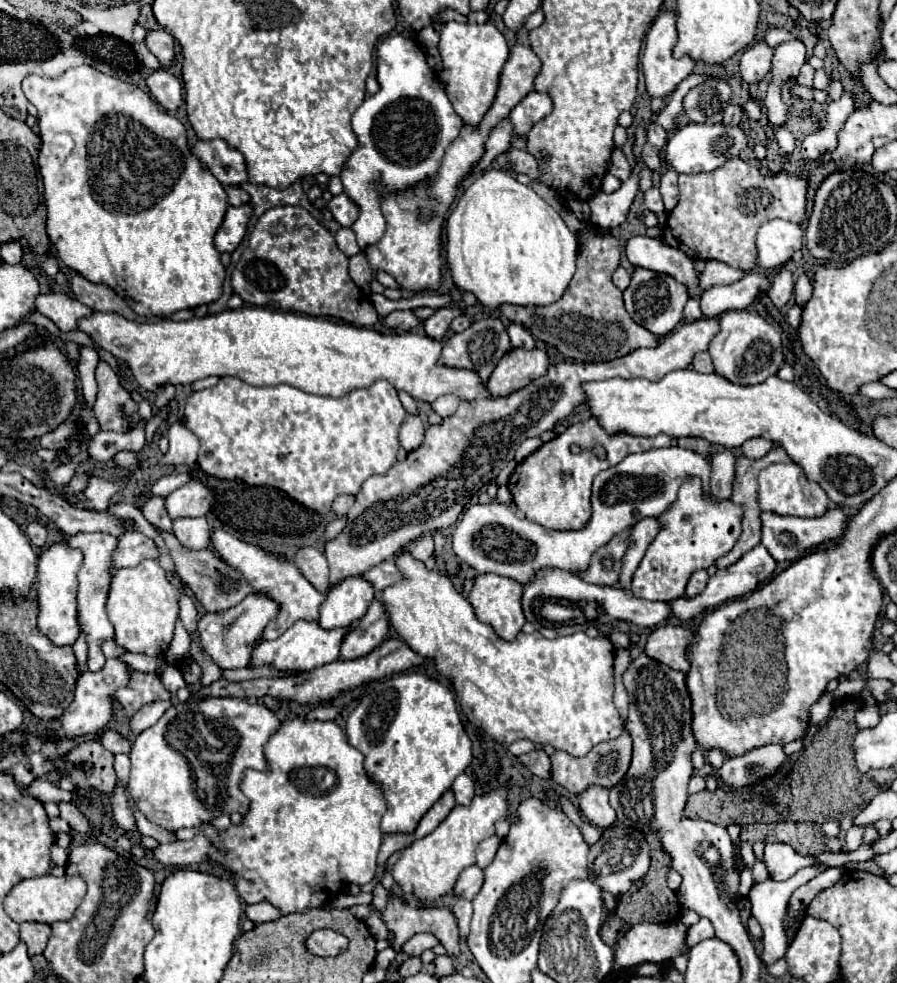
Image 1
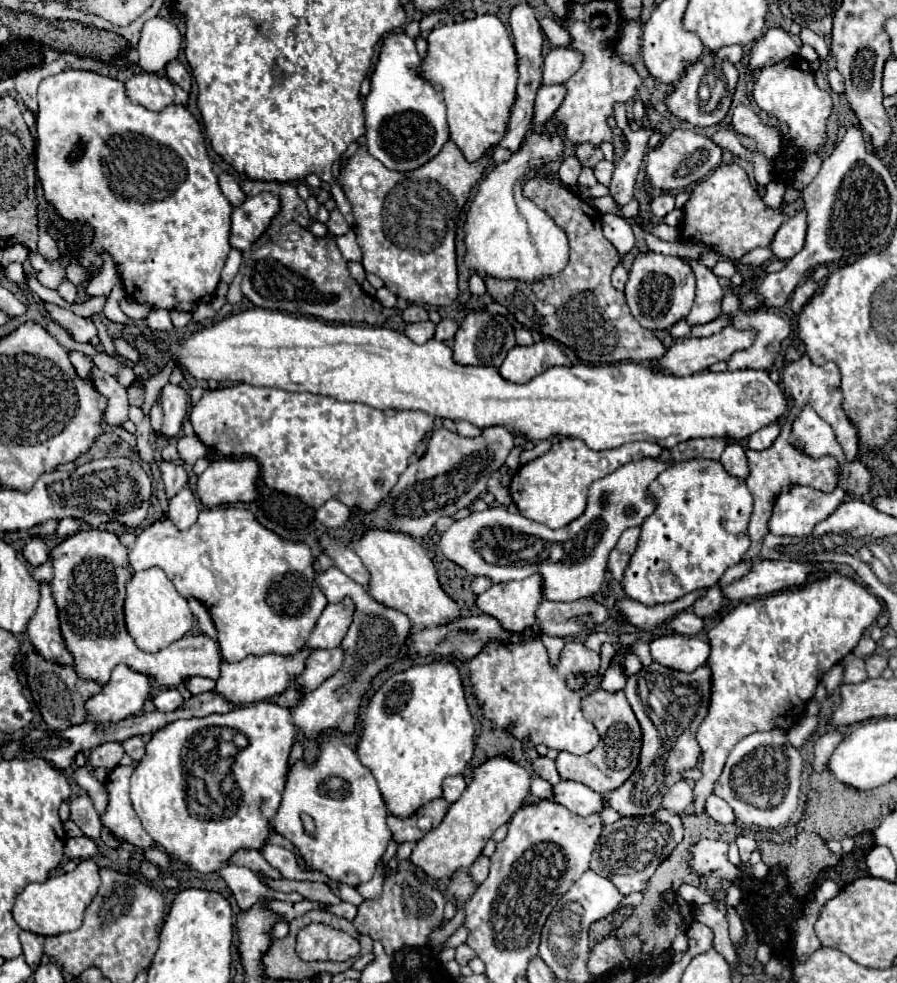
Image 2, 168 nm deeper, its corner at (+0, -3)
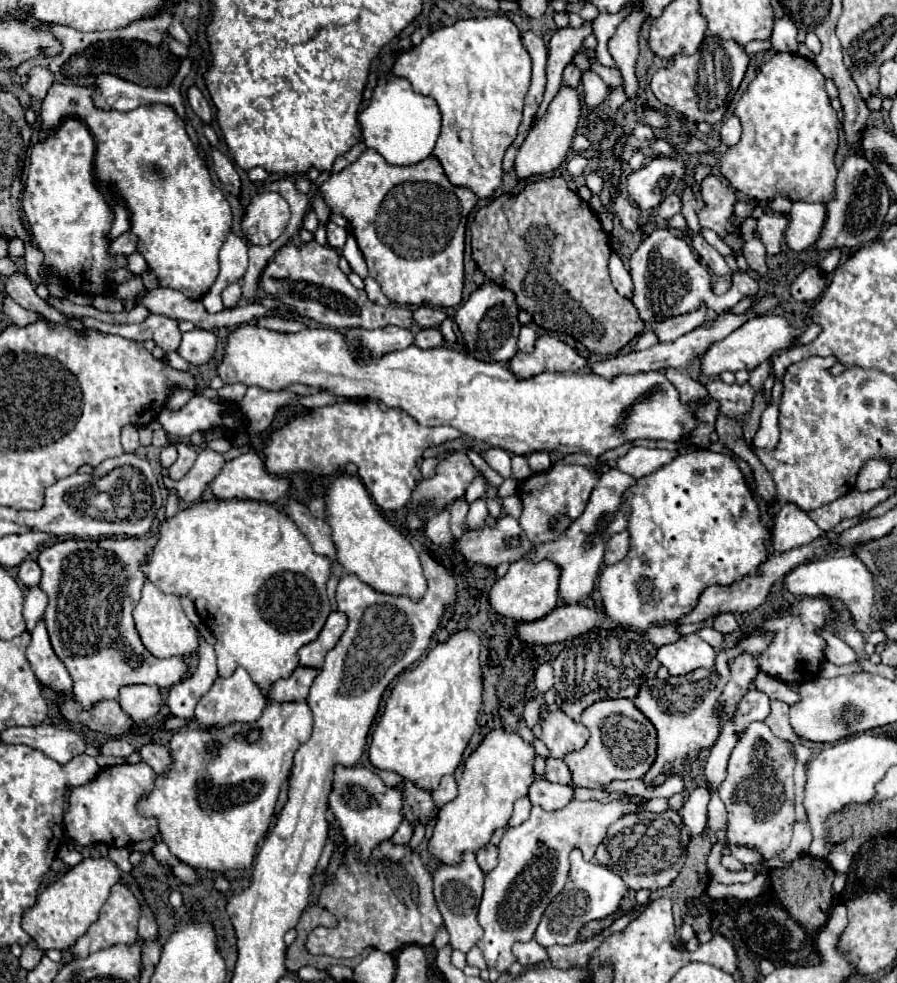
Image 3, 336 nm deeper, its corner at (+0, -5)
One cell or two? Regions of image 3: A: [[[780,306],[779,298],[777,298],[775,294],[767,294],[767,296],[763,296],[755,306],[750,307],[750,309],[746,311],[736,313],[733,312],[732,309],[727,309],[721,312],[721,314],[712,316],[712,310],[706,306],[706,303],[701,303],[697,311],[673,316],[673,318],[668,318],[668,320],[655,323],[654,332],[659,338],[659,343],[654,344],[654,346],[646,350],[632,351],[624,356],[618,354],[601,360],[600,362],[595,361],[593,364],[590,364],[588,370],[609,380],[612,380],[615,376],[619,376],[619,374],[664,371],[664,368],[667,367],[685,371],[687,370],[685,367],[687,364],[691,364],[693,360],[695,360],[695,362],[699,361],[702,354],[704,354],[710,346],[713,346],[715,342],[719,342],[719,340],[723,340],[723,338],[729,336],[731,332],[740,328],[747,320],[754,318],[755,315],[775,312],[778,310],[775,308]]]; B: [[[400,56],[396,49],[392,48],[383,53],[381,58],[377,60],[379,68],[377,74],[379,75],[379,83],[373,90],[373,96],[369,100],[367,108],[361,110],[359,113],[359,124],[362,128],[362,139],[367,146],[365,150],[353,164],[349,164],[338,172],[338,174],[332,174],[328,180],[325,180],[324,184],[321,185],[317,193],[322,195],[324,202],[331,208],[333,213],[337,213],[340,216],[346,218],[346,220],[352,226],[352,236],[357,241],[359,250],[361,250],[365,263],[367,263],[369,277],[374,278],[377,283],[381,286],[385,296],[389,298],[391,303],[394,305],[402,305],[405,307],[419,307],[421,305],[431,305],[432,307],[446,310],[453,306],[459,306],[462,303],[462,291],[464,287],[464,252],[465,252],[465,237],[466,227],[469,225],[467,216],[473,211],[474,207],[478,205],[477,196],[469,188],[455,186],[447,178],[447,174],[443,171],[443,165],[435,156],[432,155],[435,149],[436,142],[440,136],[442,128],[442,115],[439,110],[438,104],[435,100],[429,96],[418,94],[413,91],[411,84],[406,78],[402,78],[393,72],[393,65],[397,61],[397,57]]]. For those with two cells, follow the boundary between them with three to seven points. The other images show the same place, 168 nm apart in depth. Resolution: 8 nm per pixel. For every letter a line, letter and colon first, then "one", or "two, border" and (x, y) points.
A: two, border (711, 317), (676, 339), (659, 343)
B: two, border (367, 148), (374, 149), (388, 163), (393, 165), (411, 165), (431, 155)

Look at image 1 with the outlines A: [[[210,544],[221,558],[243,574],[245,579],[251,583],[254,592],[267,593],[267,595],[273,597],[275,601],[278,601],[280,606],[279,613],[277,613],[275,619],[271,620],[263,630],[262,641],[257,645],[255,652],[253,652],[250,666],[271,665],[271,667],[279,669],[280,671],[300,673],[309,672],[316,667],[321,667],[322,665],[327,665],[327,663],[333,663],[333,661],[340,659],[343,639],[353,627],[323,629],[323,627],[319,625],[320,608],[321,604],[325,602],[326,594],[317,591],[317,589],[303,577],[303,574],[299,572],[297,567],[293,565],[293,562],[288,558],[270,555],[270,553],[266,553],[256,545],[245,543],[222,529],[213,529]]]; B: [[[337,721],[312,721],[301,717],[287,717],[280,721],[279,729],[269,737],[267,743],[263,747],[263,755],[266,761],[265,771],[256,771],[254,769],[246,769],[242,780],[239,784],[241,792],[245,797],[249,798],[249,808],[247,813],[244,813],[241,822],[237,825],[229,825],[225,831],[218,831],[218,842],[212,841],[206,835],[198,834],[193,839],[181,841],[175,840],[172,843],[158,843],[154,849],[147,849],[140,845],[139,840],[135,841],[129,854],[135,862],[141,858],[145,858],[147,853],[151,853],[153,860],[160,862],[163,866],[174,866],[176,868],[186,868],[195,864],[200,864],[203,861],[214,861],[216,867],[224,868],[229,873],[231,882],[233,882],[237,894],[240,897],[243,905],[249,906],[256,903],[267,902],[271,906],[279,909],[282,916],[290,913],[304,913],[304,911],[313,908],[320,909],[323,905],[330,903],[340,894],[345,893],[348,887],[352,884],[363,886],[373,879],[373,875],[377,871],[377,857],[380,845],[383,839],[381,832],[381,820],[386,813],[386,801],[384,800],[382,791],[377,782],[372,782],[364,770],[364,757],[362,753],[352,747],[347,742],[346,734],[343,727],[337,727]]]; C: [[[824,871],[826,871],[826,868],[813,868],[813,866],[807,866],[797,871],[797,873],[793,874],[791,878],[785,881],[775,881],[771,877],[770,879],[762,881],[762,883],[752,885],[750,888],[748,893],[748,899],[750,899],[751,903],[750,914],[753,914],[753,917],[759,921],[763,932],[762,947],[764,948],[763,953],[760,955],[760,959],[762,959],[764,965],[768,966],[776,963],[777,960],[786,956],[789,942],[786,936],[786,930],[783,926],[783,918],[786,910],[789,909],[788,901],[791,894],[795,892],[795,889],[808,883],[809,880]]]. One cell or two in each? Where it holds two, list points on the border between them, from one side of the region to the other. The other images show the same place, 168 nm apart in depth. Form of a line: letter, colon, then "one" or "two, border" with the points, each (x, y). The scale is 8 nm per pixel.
A: two, border (317, 620), (296, 620), (275, 638), (264, 638), (262, 640)
B: one
C: one

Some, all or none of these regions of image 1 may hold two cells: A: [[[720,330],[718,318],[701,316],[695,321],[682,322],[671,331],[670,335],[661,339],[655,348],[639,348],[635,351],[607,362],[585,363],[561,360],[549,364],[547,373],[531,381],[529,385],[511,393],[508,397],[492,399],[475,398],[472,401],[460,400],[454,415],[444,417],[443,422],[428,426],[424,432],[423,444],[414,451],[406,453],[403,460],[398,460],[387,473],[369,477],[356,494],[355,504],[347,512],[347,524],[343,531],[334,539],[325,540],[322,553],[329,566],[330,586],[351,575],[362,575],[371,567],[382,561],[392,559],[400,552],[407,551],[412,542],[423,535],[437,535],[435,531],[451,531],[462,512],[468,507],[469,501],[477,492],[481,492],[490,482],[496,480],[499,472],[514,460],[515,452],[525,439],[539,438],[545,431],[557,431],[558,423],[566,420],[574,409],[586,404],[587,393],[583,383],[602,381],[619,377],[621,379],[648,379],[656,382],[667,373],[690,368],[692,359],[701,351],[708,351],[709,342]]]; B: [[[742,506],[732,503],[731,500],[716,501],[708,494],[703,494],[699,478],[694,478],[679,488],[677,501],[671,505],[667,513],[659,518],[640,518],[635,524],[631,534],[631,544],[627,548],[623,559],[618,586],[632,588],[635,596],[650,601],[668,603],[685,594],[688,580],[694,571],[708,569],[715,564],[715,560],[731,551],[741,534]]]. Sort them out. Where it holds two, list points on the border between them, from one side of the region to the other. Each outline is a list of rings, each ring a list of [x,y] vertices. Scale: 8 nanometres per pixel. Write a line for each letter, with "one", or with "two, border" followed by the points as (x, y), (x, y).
A: one
B: two, border (658, 518), (660, 528), (632, 574), (632, 587)

